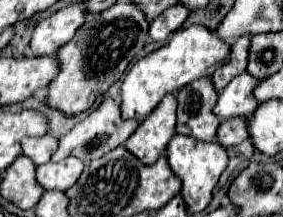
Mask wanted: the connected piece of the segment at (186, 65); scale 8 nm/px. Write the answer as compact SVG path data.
M191 25L185 29L177 29L171 35L167 45L155 49L153 53L141 57L139 61L131 65L121 85L123 117L139 119L139 123L145 121L145 117L159 105L159 101L167 93L175 93L199 77L211 77L213 71L229 59L229 55L231 55L231 45L219 39L217 31L211 31L203 25Z

